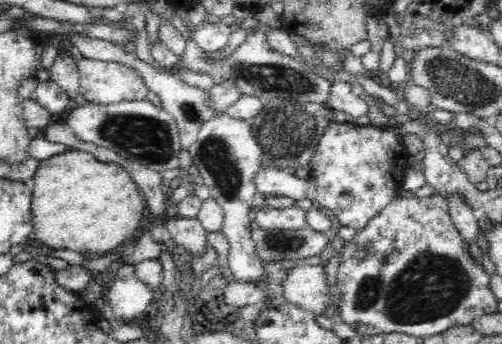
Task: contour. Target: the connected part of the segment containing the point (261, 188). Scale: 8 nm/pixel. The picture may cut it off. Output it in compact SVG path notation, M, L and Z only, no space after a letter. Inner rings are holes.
M268 167L255 178L256 191L265 196L288 197L295 201L306 199L308 181L284 169Z

